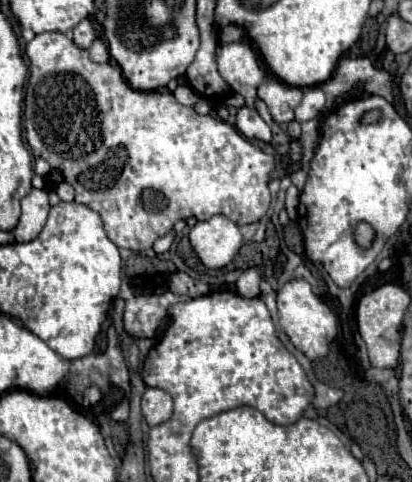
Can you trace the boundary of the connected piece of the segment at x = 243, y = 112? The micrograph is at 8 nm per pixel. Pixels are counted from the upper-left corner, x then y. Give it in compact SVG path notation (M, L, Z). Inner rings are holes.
M245 106L239 108L239 112L237 112L237 130L245 138L255 138L261 142L271 140L271 128L261 120L257 110L249 110Z

